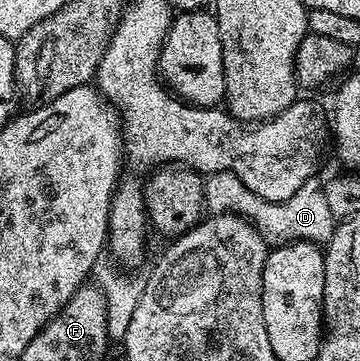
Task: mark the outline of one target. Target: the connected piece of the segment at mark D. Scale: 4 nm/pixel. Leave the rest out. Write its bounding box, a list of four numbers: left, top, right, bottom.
[203,170,337,248]

